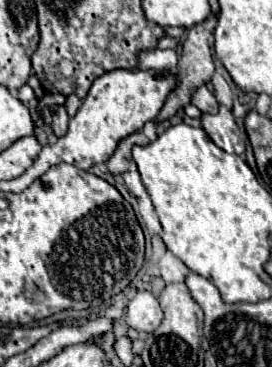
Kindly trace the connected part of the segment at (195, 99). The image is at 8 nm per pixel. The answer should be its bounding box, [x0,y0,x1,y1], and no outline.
[191,86,219,114]

